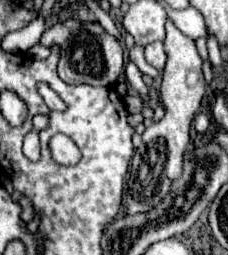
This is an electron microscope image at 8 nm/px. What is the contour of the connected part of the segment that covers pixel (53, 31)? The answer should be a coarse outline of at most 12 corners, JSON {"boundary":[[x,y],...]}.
{"boundary":[[67,18],[41,44],[59,46],[67,84],[111,88],[123,46],[95,20]]}

